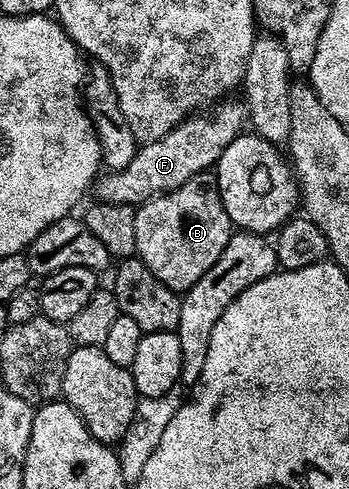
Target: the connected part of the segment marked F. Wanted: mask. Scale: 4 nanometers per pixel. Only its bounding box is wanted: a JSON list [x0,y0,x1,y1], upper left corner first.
[92,101,248,208]

